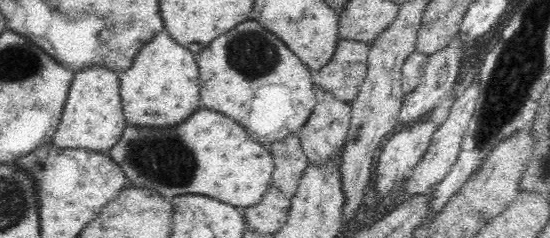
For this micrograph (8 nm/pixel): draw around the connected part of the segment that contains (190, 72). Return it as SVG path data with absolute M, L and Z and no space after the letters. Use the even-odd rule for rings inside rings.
M166 30L155 34L155 38L137 52L129 70L117 73L123 112L128 124L133 126L175 128L177 124L185 122L197 108L203 107L197 55L175 42Z

